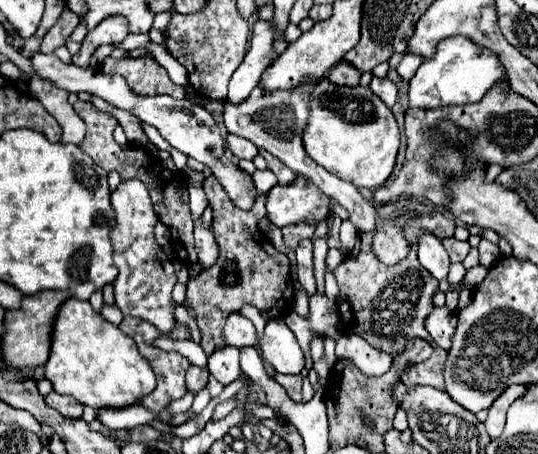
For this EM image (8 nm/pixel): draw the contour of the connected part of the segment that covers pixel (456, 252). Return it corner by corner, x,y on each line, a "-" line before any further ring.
445,238
443,246
451,258
451,262
463,262
465,256
469,254
469,242
459,242
457,238

